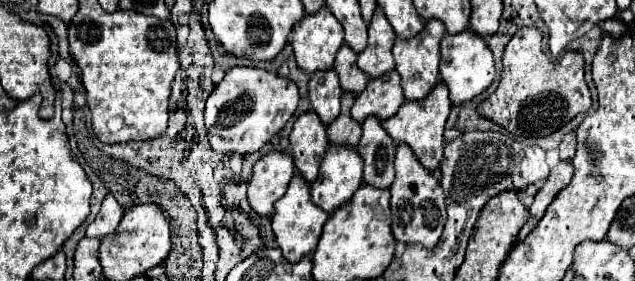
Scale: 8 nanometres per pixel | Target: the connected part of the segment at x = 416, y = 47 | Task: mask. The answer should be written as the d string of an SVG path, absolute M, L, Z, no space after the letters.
M427 20L421 34L411 40L397 40L393 46L395 70L401 76L401 86L405 100L423 100L439 82L439 42L445 34L443 22Z

